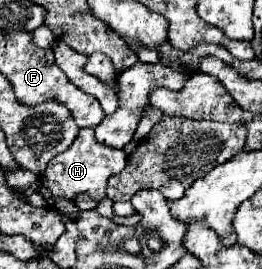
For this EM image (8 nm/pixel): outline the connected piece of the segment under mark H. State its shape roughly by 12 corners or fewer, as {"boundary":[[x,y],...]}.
{"boundary":[[81,128],[49,162],[41,184],[53,196],[103,200],[127,164],[123,150]]}

